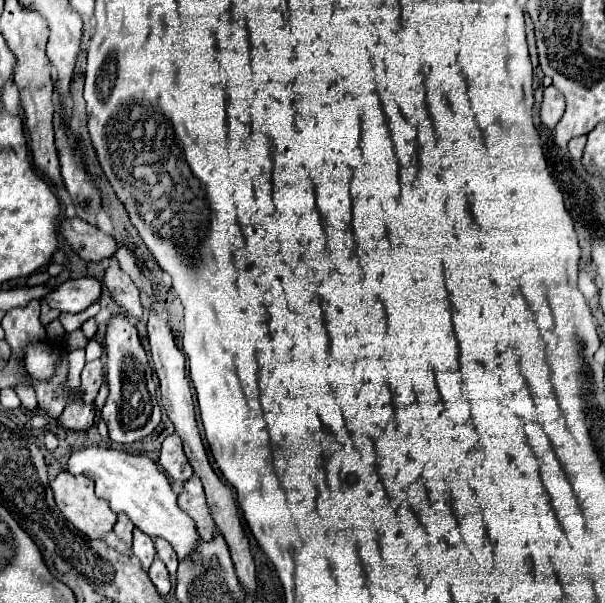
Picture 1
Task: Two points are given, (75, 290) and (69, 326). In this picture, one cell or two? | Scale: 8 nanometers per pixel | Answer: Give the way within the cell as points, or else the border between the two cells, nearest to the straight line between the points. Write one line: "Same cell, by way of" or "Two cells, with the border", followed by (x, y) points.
Two cells, with the border (60, 312), (67, 312), (72, 314), (80, 313), (81, 311), (85, 311), (87, 307), (90, 307), (93, 303), (95, 303), (95, 301), (98, 301)

